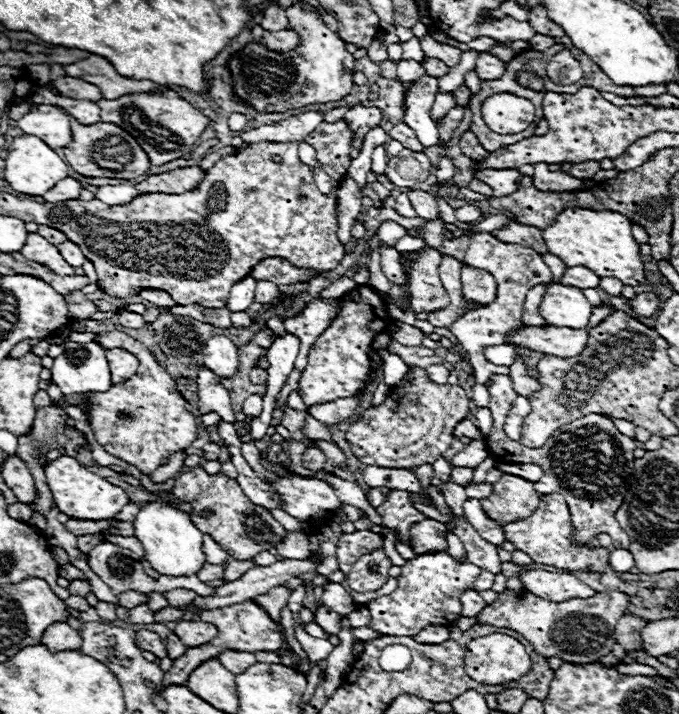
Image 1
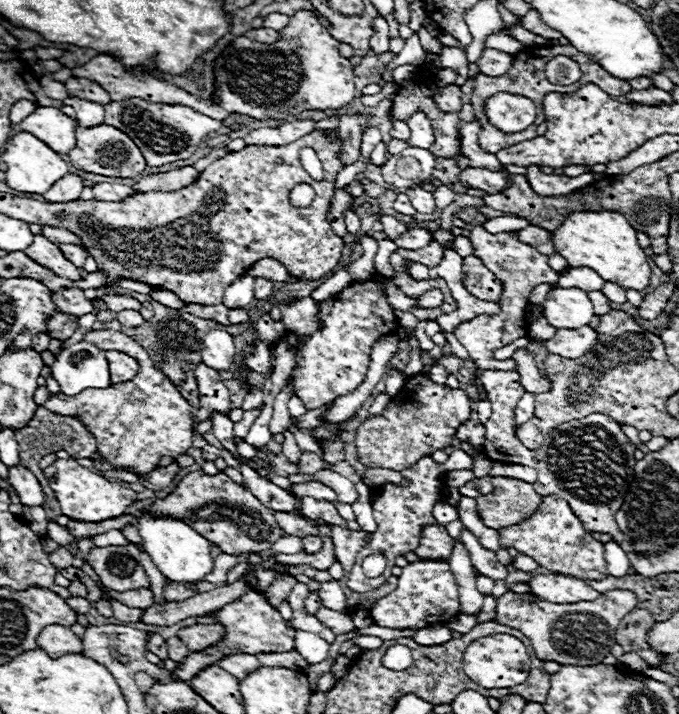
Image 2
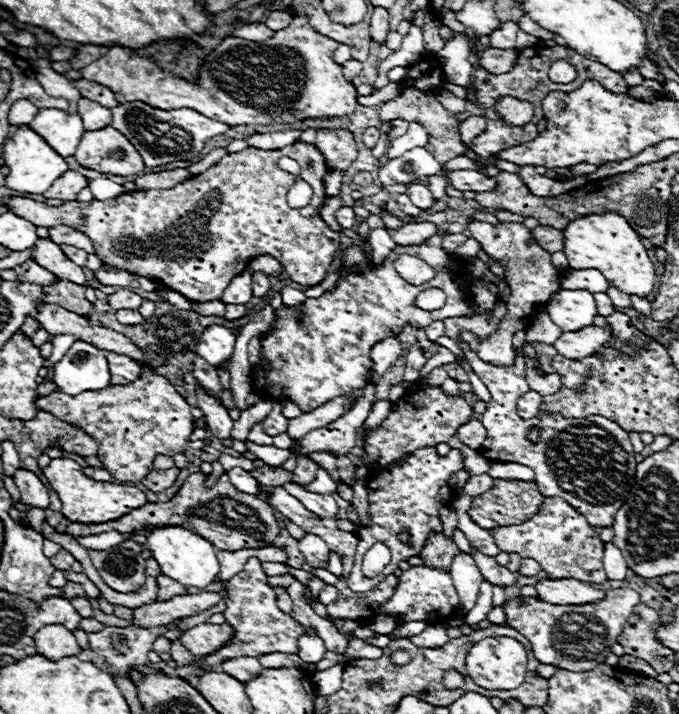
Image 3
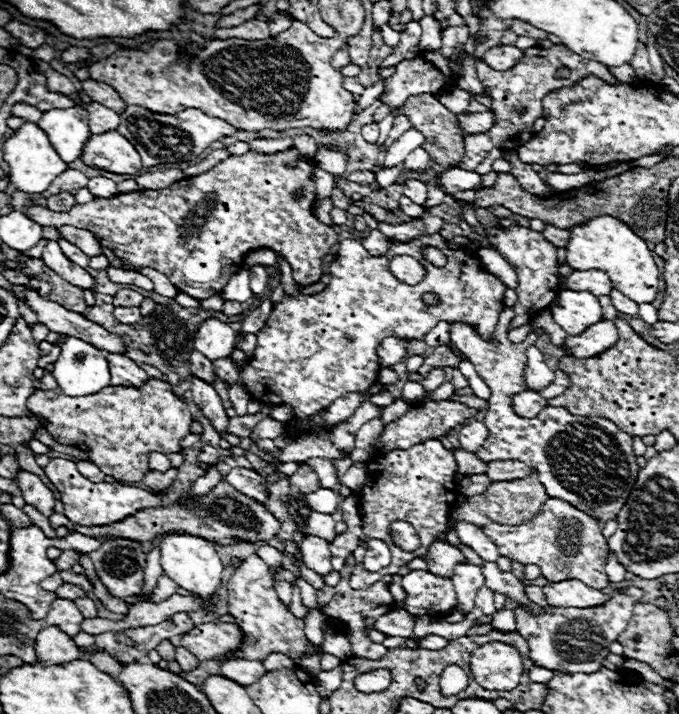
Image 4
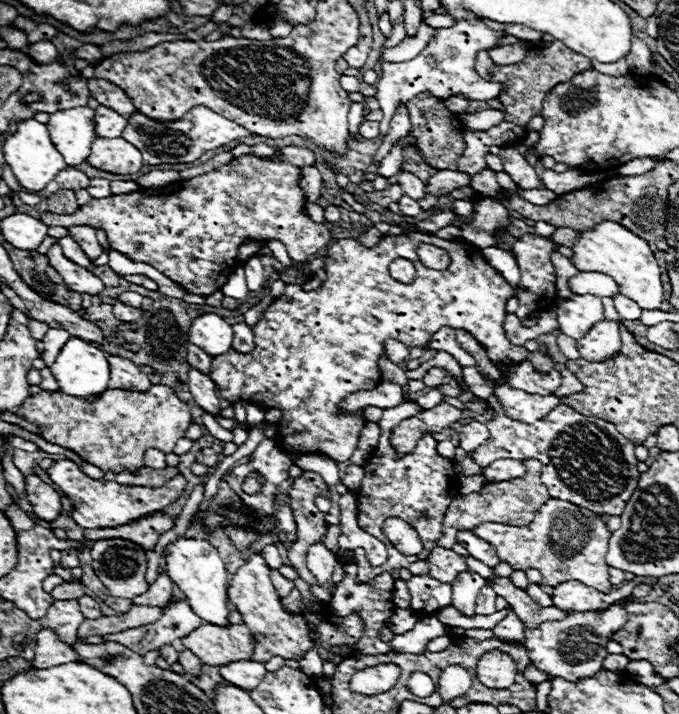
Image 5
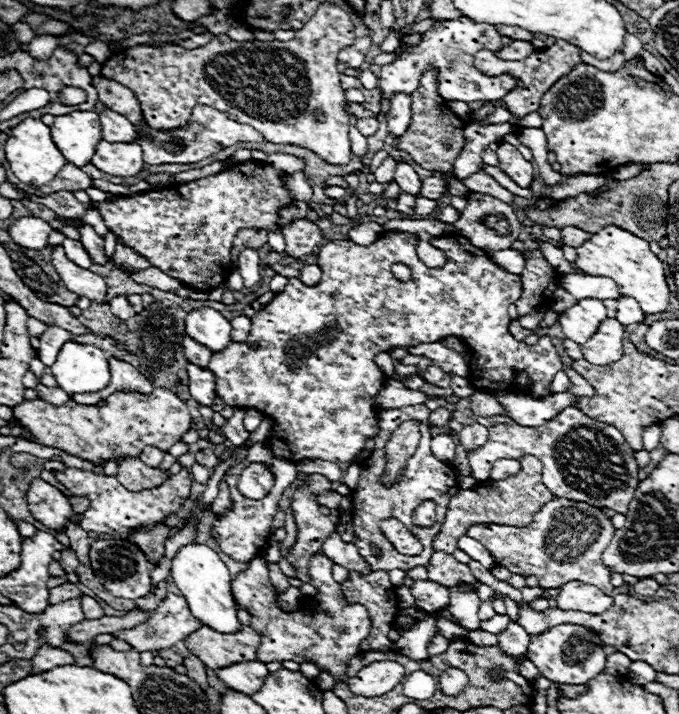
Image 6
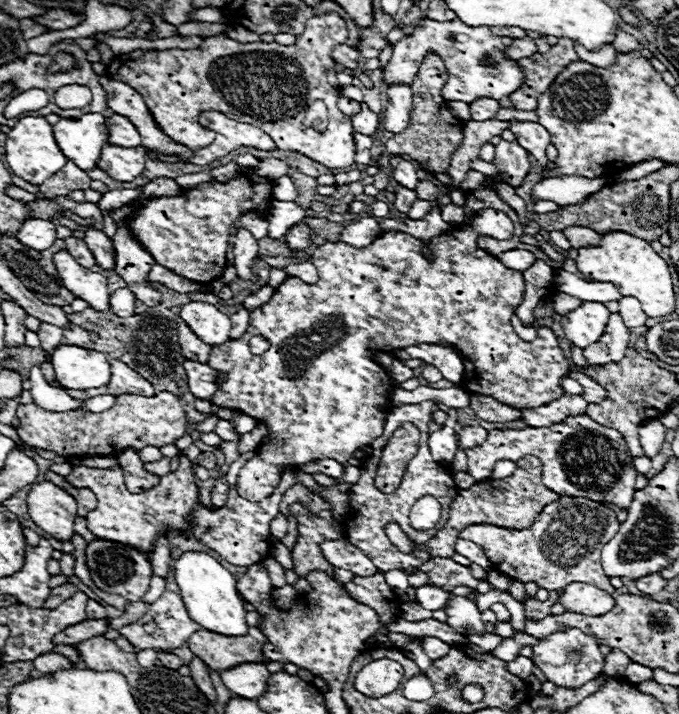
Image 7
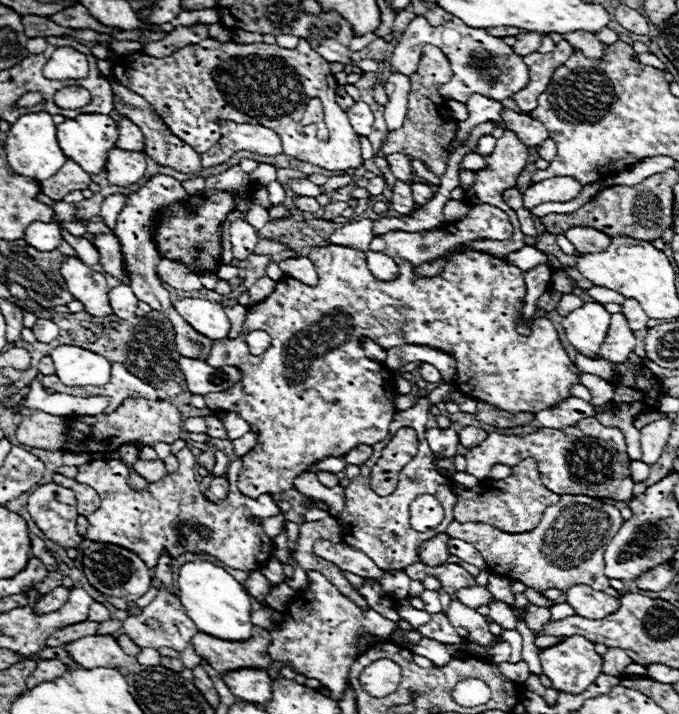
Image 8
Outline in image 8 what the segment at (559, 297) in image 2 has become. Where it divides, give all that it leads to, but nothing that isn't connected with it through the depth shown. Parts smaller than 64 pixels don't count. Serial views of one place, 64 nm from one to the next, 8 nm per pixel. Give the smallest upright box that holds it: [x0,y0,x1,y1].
[562,302,610,356]

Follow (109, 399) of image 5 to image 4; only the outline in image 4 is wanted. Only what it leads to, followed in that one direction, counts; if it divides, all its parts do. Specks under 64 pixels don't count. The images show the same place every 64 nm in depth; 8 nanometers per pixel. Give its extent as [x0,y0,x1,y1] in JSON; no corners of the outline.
[28,378,192,482]

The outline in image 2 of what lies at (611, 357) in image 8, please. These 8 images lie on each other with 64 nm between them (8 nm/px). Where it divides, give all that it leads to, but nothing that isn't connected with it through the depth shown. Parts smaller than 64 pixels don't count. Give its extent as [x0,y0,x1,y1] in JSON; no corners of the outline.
[542,326,596,358]

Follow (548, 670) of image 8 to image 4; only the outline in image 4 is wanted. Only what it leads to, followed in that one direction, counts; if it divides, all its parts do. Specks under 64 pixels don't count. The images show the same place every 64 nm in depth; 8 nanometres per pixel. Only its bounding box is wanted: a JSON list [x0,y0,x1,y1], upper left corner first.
[512,588,644,674]

